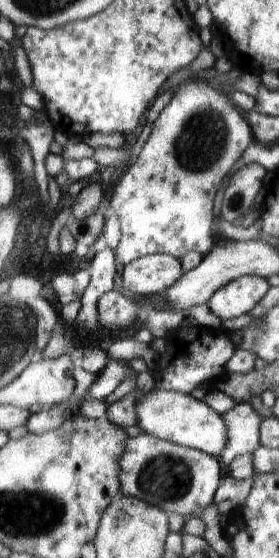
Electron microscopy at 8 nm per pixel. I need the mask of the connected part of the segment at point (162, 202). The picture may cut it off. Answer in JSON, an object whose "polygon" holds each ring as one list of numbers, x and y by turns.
{"polygon":[[201,79,182,82,174,90,170,102,154,121,140,157,128,169,128,173,118,179,110,199,110,207,118,215,121,225,121,238,113,250,115,259,124,266,148,254,168,254,179,260,189,252,208,255,215,246,212,235,214,195,230,167,252,143,250,123,244,121,228,93,217,90,213,84]]}

